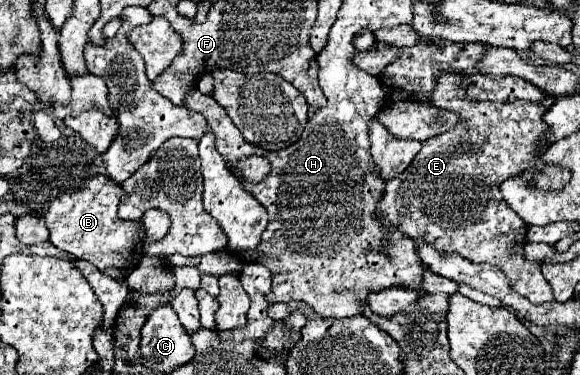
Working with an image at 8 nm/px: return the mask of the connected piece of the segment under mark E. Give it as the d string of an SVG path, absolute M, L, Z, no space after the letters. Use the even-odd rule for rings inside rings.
M440 75L427 104L460 114L460 121L452 131L426 139L402 175L386 181L386 193L376 215L380 223L398 227L414 241L430 241L436 249L456 251L472 263L500 267L514 291L530 299L530 303L554 301L552 289L540 271L542 263L522 255L526 223L504 203L498 189L504 179L540 163L540 153L534 147L546 129L542 115L552 107L554 99L546 97L540 105L528 101L474 103L464 93L458 75Z

